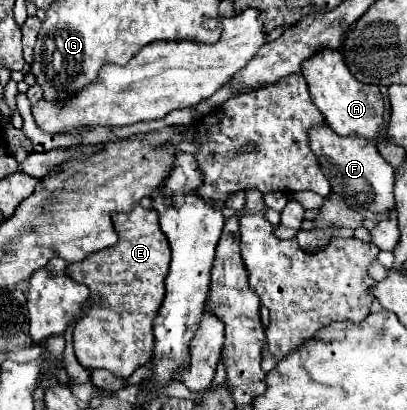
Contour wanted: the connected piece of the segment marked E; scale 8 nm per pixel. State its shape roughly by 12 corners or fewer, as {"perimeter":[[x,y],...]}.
{"perimeter":[[112,213],[118,243],[70,263],[90,289],[86,369],[128,379],[154,351],[170,247],[158,213]]}

